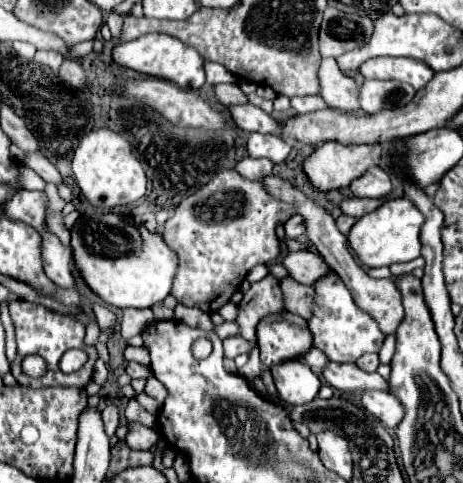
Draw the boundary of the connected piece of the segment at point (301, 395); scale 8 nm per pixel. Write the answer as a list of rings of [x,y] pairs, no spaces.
[[[299,359],[279,363],[271,367],[271,373],[279,397],[289,405],[305,405],[319,393],[319,377]]]

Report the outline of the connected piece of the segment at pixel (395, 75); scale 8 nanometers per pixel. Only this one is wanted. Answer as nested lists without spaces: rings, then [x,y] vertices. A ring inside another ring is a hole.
[[[375,57],[367,59],[359,73],[365,79],[395,79],[413,85],[417,91],[423,89],[433,79],[433,69],[423,65],[423,61],[415,59],[401,59],[401,57]]]

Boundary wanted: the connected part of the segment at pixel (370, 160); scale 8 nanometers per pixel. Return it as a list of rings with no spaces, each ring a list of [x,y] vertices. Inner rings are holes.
[[[337,141],[323,143],[303,161],[303,171],[317,191],[345,189],[351,185],[353,179],[361,177],[365,169],[379,165],[381,155],[383,155],[383,149],[377,143],[375,145],[339,145]]]

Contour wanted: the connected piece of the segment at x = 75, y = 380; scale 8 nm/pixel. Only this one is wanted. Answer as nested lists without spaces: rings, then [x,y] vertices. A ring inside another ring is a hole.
[[[17,299],[11,303],[11,319],[15,323],[15,331],[17,331],[17,357],[15,361],[11,363],[11,373],[13,377],[21,383],[21,385],[29,385],[29,387],[53,387],[53,385],[75,385],[75,387],[85,387],[85,383],[91,379],[93,375],[93,363],[97,361],[97,349],[93,345],[85,345],[85,327],[71,319],[69,315],[59,315],[43,305],[37,305],[37,303],[31,303],[31,301],[23,301],[23,299]],[[69,349],[83,349],[87,353],[87,363],[79,369],[79,371],[73,371],[73,373],[63,373],[59,369],[59,361],[63,357],[65,351]],[[27,355],[39,355],[45,359],[45,365],[47,365],[47,371],[43,377],[29,377],[27,373],[23,373],[21,369],[21,361],[27,357]]]

